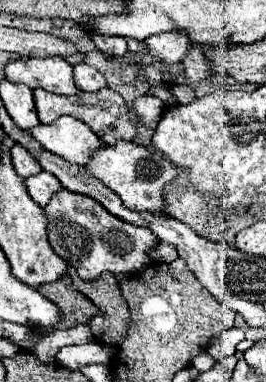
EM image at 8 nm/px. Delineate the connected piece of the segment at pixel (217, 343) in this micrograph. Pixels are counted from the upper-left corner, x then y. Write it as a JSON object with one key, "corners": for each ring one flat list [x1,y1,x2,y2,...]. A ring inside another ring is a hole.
{"corners":[[230,328,230,330,226,330,222,336,212,338,212,340,210,340,210,346,206,348,206,352,208,352,216,362,220,362,222,358,234,356,236,344,238,344,240,340,244,340,244,332,242,332,240,328]]}

